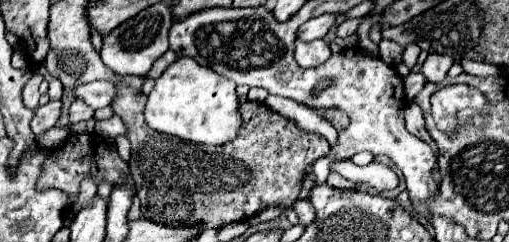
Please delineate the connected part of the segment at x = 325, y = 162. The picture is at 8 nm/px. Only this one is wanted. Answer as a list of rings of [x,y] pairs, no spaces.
[[[319,158],[315,164],[313,164],[313,172],[315,172],[315,184],[321,184],[327,180],[329,172],[331,172],[331,166],[337,164],[339,160],[337,158]]]

